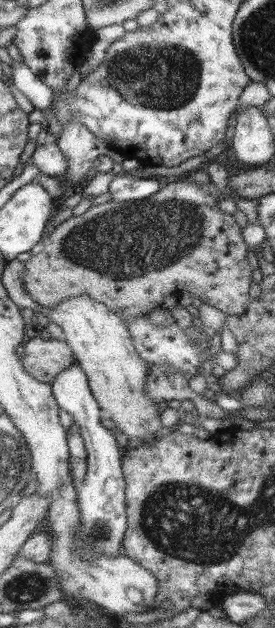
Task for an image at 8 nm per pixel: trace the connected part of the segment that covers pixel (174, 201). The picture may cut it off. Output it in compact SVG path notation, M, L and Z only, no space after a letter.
M184 179L179 182L171 182L161 185L161 189L157 193L136 201L113 202L106 201L98 206L90 206L88 210L81 216L72 216L68 220L61 222L56 226L48 236L49 243L43 246L43 249L36 255L31 255L27 261L23 263L25 271L21 278L23 289L27 295L34 300L38 306L47 309L55 307L57 303L65 301L67 297L75 295L87 295L97 302L101 302L107 309L115 313L121 320L133 317L133 315L147 315L155 307L162 306L165 296L177 298L181 291L187 291L191 298L197 297L201 303L208 304L221 310L230 318L233 315L243 314L250 297L248 294L249 285L251 284L252 268L247 262L247 244L241 238L241 230L235 224L234 218L229 214L224 214L219 210L217 199L209 193L207 187L201 187L195 183L186 182Z

